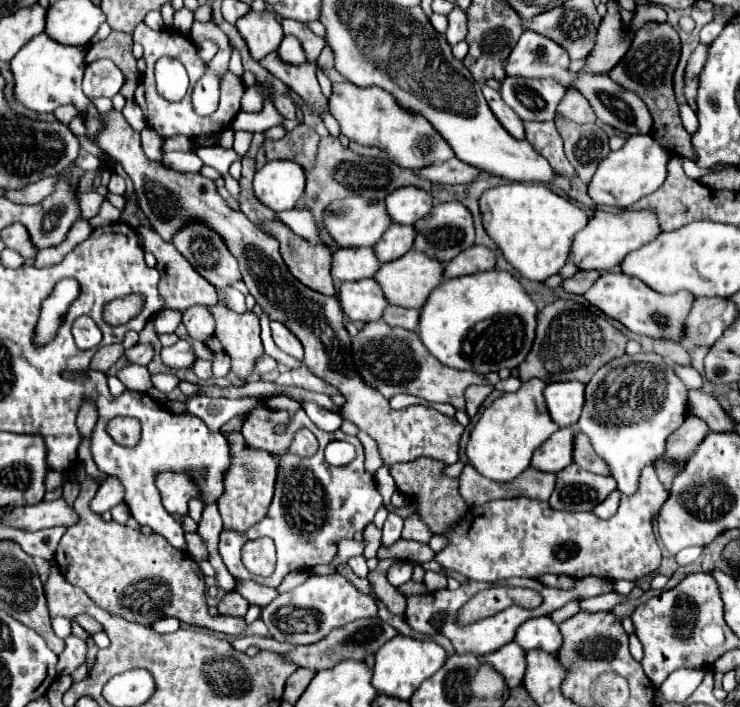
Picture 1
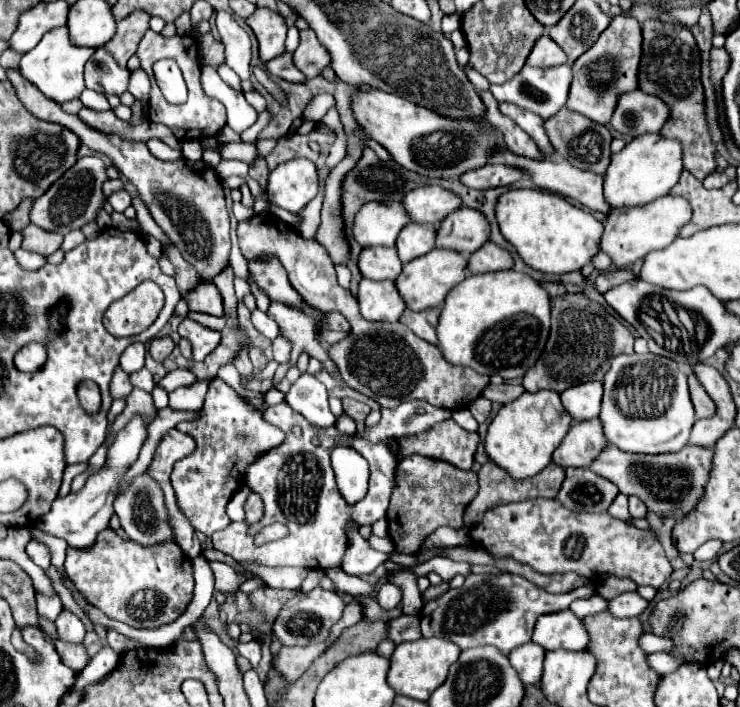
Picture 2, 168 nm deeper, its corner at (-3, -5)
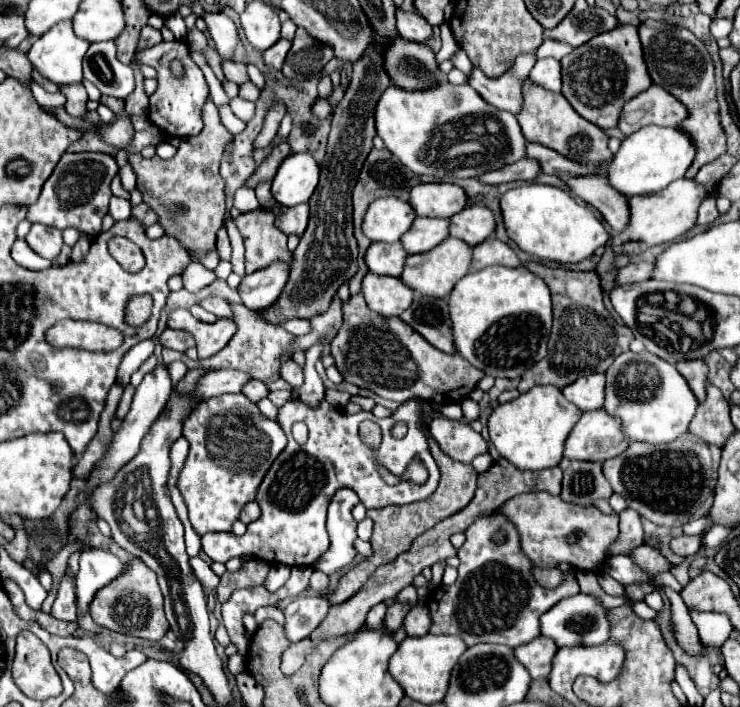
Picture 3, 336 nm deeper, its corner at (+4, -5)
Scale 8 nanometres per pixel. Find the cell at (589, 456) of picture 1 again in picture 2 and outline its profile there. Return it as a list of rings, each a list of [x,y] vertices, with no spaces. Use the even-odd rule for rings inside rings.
[[[608,445],[602,449],[596,461],[592,461],[590,469],[596,475],[612,481],[624,495],[640,497],[646,503],[648,511],[654,511],[656,515],[662,517],[668,513],[670,517],[680,517],[682,513],[692,511],[696,501],[700,499],[710,469],[710,453],[702,447],[686,445],[678,453],[640,457],[634,453],[620,453],[620,449]]]

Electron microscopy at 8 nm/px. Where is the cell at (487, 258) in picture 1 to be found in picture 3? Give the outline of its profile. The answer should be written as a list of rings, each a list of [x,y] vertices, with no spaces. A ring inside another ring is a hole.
[[[489,237],[481,245],[473,247],[473,263],[471,263],[471,269],[475,271],[475,269],[489,267],[489,265],[519,267],[521,263],[519,263],[519,257],[515,255],[515,251],[507,243]]]

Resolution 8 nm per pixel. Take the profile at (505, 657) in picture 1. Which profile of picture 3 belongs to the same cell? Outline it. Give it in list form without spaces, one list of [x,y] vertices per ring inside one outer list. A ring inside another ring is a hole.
[[[537,637],[527,645],[515,649],[515,657],[529,667],[529,675],[533,679],[547,679],[553,667],[553,657],[557,653],[557,643],[549,637]]]

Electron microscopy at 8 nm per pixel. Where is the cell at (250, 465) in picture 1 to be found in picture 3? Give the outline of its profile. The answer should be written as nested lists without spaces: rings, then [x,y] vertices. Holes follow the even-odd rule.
[[[253,501],[253,503],[245,505],[245,509],[241,511],[241,521],[243,521],[245,525],[249,525],[251,521],[257,521],[259,515],[261,515],[261,509],[259,509],[259,505]]]

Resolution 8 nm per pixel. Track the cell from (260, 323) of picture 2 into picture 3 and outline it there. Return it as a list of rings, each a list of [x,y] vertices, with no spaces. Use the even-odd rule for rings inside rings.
[[[297,319],[297,321],[287,321],[287,325],[283,325],[289,333],[293,335],[307,335],[311,331],[311,323],[309,319]]]

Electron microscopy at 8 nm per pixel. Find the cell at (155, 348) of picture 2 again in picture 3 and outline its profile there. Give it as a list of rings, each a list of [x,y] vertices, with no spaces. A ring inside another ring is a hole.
[[[165,329],[159,337],[159,343],[163,347],[169,347],[169,349],[175,349],[181,353],[185,353],[189,347],[195,347],[193,335],[189,331],[183,331],[183,329]]]

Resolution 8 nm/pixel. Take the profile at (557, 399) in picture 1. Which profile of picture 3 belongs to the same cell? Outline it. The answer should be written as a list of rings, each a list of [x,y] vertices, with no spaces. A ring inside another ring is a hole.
[[[593,373],[587,377],[579,377],[575,383],[563,389],[563,395],[581,411],[599,409],[605,401],[605,375]]]

